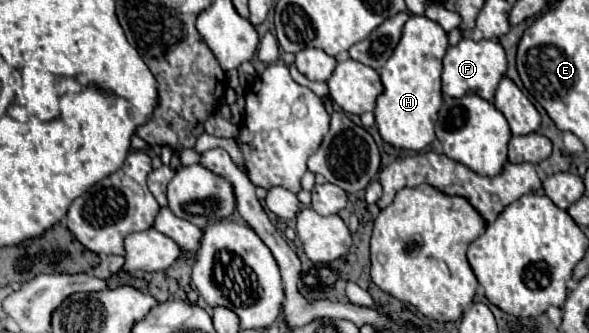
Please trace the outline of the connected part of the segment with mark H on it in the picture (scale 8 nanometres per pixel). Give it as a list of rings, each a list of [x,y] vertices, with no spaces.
[[[410,16],[404,24],[402,40],[390,60],[380,68],[384,92],[376,98],[376,126],[384,142],[404,150],[424,150],[434,138],[434,124],[442,106],[440,72],[448,48],[446,32],[426,16]]]

